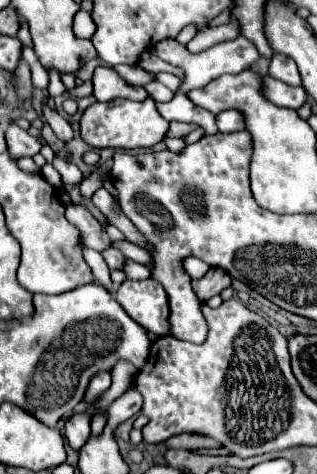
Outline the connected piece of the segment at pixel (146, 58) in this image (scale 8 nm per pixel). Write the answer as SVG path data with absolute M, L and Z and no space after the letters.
M146 50L141 54L138 64L144 70L154 74L166 71L178 76L179 78L182 78L183 76L182 69L173 67L172 65L164 62L149 50Z

